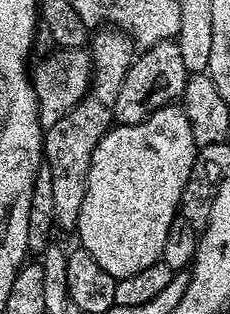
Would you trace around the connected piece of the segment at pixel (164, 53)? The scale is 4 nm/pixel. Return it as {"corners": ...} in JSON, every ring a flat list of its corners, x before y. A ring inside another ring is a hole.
{"corners":[[177,41,161,42,143,49,130,63,124,76,124,84,120,84,120,92,116,92,114,120,119,126,140,124,152,112,177,103,186,87,188,72,184,68,184,60,180,57]]}

